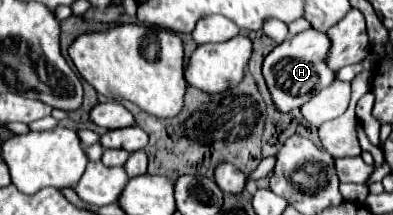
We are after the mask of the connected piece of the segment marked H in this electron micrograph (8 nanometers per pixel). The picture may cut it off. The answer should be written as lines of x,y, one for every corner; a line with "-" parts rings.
302,31
298,35
288,37
282,45
276,45
262,63
262,75
266,79
268,91
272,95
272,103
276,111
290,113
296,107
302,107
312,95
320,89
334,83
334,71
330,71
324,63
328,53
328,37
318,31

